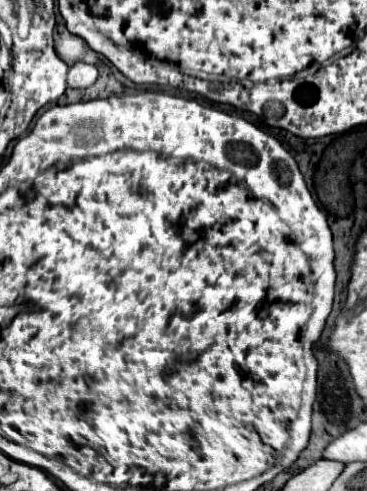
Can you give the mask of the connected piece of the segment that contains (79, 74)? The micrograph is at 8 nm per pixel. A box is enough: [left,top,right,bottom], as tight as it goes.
[68,62,98,88]

